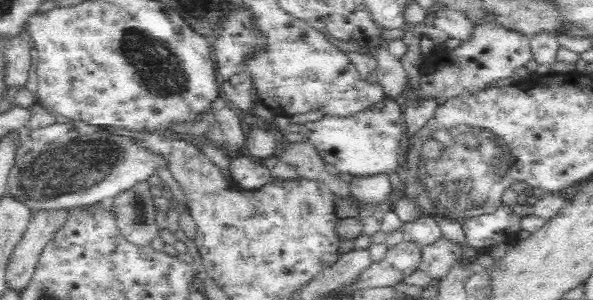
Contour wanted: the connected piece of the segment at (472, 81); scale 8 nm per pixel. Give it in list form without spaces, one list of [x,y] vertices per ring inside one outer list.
[[[476,26],[475,36],[471,42],[465,42],[463,46],[452,50],[450,56],[450,66],[433,68],[430,57],[424,58],[420,66],[420,89],[416,91],[419,97],[425,94],[436,95],[442,103],[445,98],[455,96],[455,94],[469,94],[480,90],[484,85],[493,81],[514,77],[514,72],[532,60],[529,50],[529,38],[519,32],[506,30],[499,26]]]

